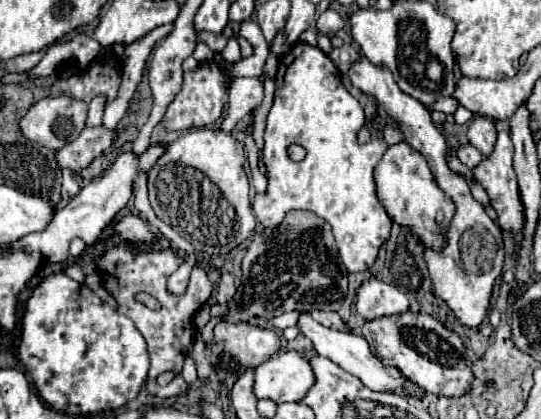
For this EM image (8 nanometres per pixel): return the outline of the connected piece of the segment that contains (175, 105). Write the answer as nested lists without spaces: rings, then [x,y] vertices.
[[[215,61],[201,65],[193,73],[185,71],[183,89],[173,99],[173,103],[167,107],[167,113],[161,123],[171,131],[189,129],[189,127],[207,127],[207,125],[215,123],[217,119],[221,119],[223,107],[227,105],[227,83],[229,83],[227,71],[223,71],[223,67],[217,65]]]

